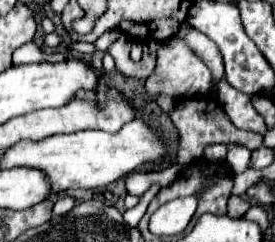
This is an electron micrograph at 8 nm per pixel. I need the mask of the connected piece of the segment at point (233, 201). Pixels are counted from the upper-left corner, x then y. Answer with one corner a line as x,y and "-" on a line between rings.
233,195
231,199
229,199
229,211
227,211
227,215
229,217
233,217
233,219
239,219
239,217
243,217
245,213
247,213
247,209
249,209
251,205
249,205
249,201
245,201
243,197
237,197
237,195

